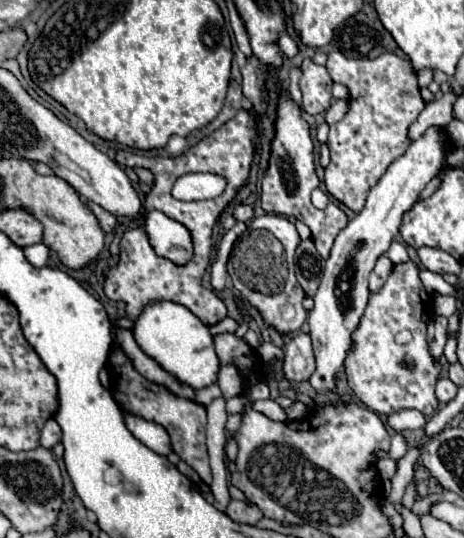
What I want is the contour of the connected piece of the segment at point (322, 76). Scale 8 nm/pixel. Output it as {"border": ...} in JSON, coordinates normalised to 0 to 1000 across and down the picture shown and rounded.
{"border":[[[653,110],[649,117],[649,173],[653,173],[653,206],[666,214],[692,214],[713,199],[713,162],[718,151],[696,121]]]}

